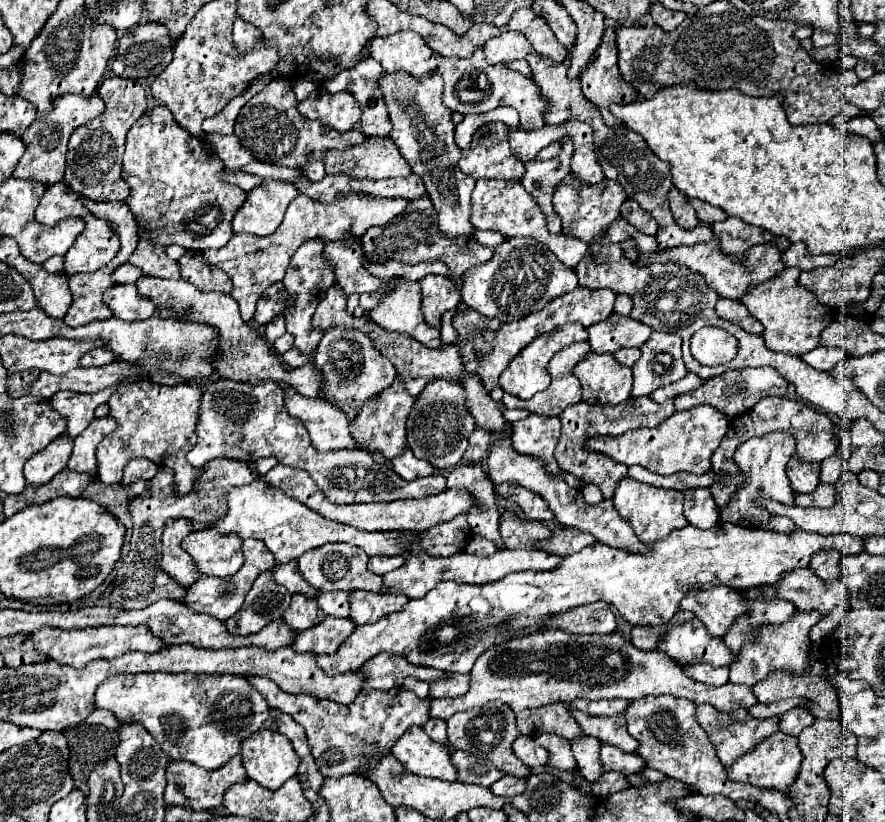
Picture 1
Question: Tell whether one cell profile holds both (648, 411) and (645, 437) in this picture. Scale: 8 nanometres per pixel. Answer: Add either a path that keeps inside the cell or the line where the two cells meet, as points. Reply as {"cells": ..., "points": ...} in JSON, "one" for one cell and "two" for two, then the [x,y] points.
{"cells":"two","points":[[591,438],[601,435],[617,436],[636,428],[659,426],[666,418],[672,416],[675,410]]}

